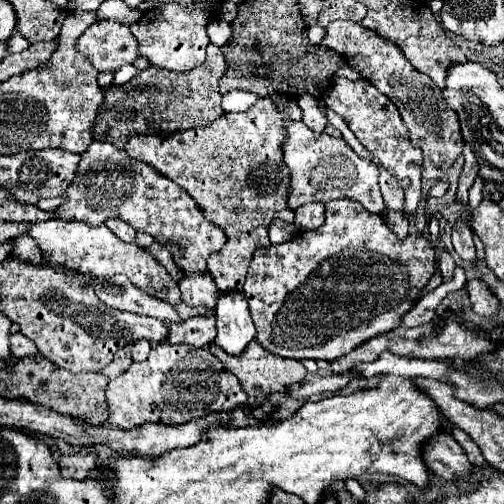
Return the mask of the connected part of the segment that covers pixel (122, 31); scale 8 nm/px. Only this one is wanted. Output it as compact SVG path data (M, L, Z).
M97 20L75 42L75 50L99 70L119 70L123 64L131 64L137 54L137 42L129 26L115 20Z

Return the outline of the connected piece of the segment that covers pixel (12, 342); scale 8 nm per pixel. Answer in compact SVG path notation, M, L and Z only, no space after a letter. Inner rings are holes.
M21 332L9 334L9 350L11 350L11 354L13 354L15 358L35 356L35 352L37 352L35 344L33 344L29 338L25 338Z

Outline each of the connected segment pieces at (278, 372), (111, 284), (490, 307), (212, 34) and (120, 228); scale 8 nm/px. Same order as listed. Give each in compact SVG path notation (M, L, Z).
M255 340L239 356L229 356L227 352L219 350L219 346L215 346L215 344L211 344L211 352L227 366L227 370L231 370L239 378L243 390L253 400L261 400L261 398L265 398L265 396L269 396L273 392L285 392L287 386L293 386L293 384L303 382L305 380L305 374L307 374L305 366L299 360L281 358L277 354L271 354L271 352L263 350L263 346L259 346L259 342L255 342Z
M117 274L113 278L93 278L93 276L83 276L85 282L89 282L95 288L95 294L99 296L101 302L105 302L111 308L133 312L133 314L143 314L151 318L159 318L163 324L167 322L183 322L175 308L163 300L157 300L143 290L137 290L127 276Z
M469 280L467 282L467 292L469 292L469 300L473 302L473 310L479 316L485 318L495 318L499 312L499 300L495 298L495 294L491 294L489 286L483 280Z
M215 20L215 22L211 22L211 24L207 26L207 34L209 34L211 44L223 46L223 44L231 38L231 26L229 26L229 22Z
M111 218L106 221L106 226L121 240L127 243L135 242L137 232L127 222L119 218Z

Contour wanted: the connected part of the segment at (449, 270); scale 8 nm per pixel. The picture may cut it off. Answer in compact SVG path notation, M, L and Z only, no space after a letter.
M441 252L441 256L439 256L439 272L441 272L445 282L453 278L453 268L455 268L455 260L453 260L451 252Z

